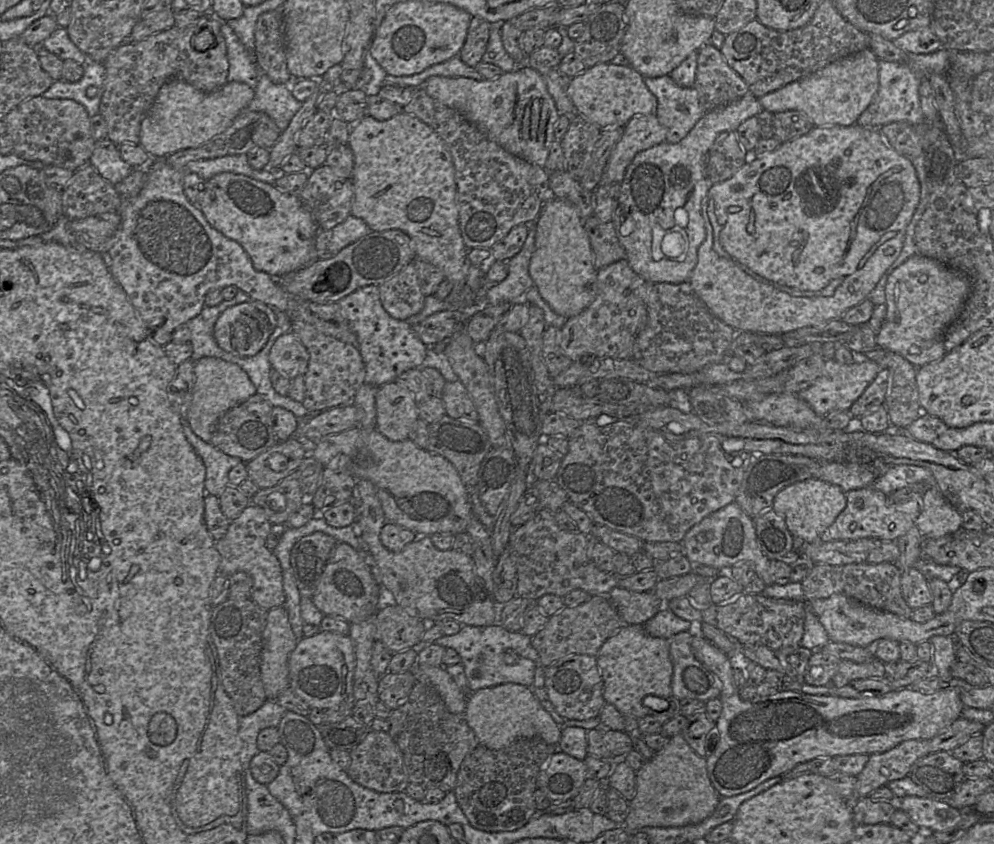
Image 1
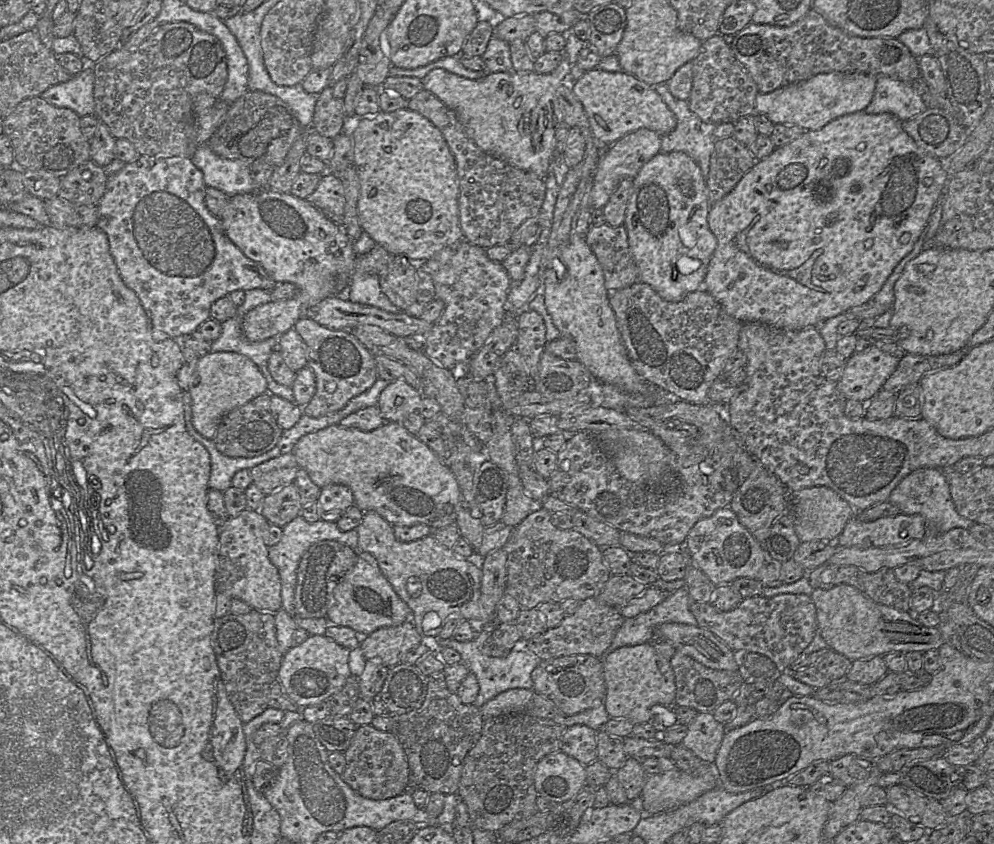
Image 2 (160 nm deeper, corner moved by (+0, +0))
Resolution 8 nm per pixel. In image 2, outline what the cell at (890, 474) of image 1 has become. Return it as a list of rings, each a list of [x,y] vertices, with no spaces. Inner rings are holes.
[[[924,468],[910,473],[892,491],[889,501],[905,515],[921,515],[926,522],[926,533],[927,531],[930,533],[946,533],[954,528],[969,530],[974,523],[957,513],[949,484],[945,475],[939,469]]]

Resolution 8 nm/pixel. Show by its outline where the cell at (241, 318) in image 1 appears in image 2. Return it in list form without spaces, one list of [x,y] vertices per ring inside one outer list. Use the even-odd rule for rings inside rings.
[[[268,188],[229,197],[224,212],[219,218],[228,238],[245,256],[259,263],[276,283],[290,282],[298,288],[298,292],[293,298],[271,300],[268,303],[256,306],[242,316],[242,331],[249,341],[259,342],[271,337],[279,337],[294,328],[299,319],[307,317],[310,309],[322,300],[338,294],[333,285],[333,280],[337,276],[347,276],[344,277],[344,280],[349,286],[349,277],[355,270],[357,256],[353,249],[354,240],[344,231],[341,225],[327,218],[307,199]]]

